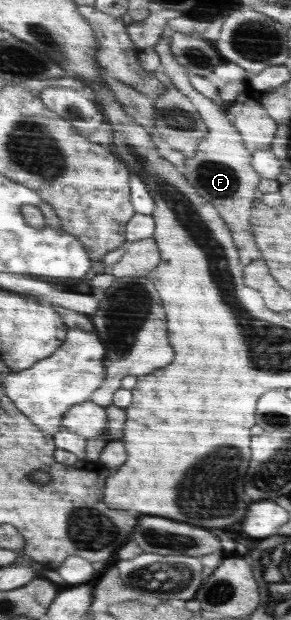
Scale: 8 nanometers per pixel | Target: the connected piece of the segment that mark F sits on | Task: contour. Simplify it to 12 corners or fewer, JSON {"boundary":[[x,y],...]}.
{"boundary":[[170,50],[165,76],[207,127],[183,173],[217,207],[245,268],[262,256],[252,229],[260,175],[225,107],[200,94]]}

